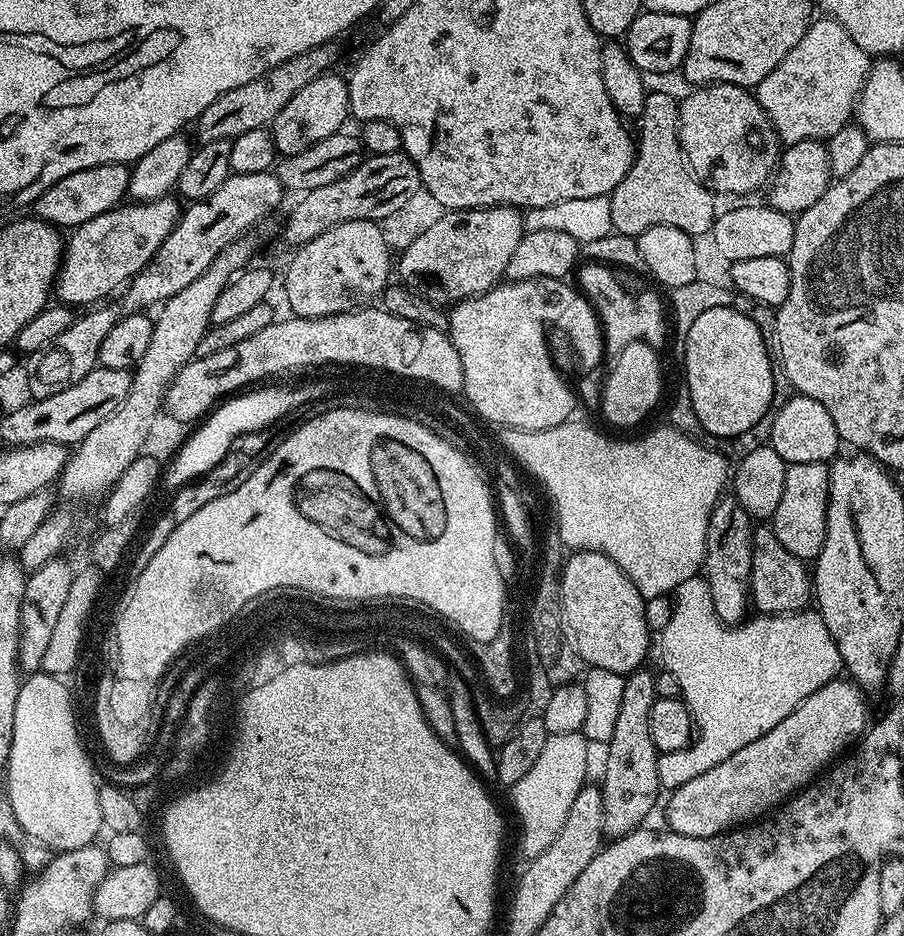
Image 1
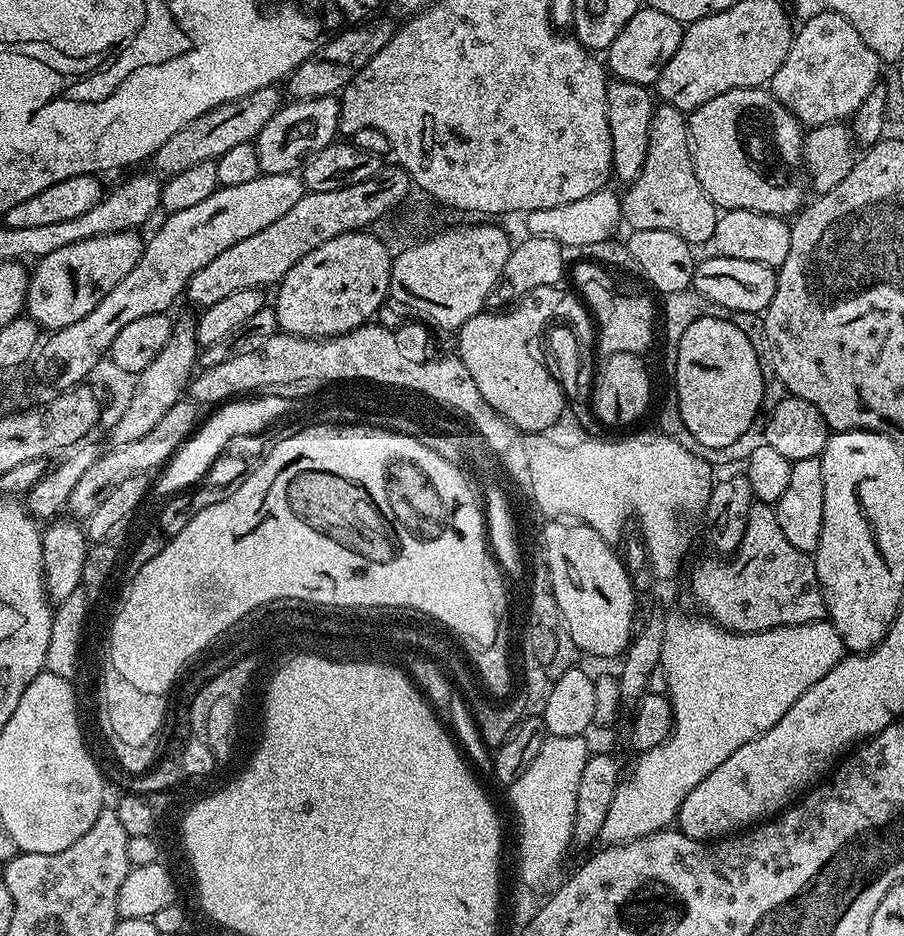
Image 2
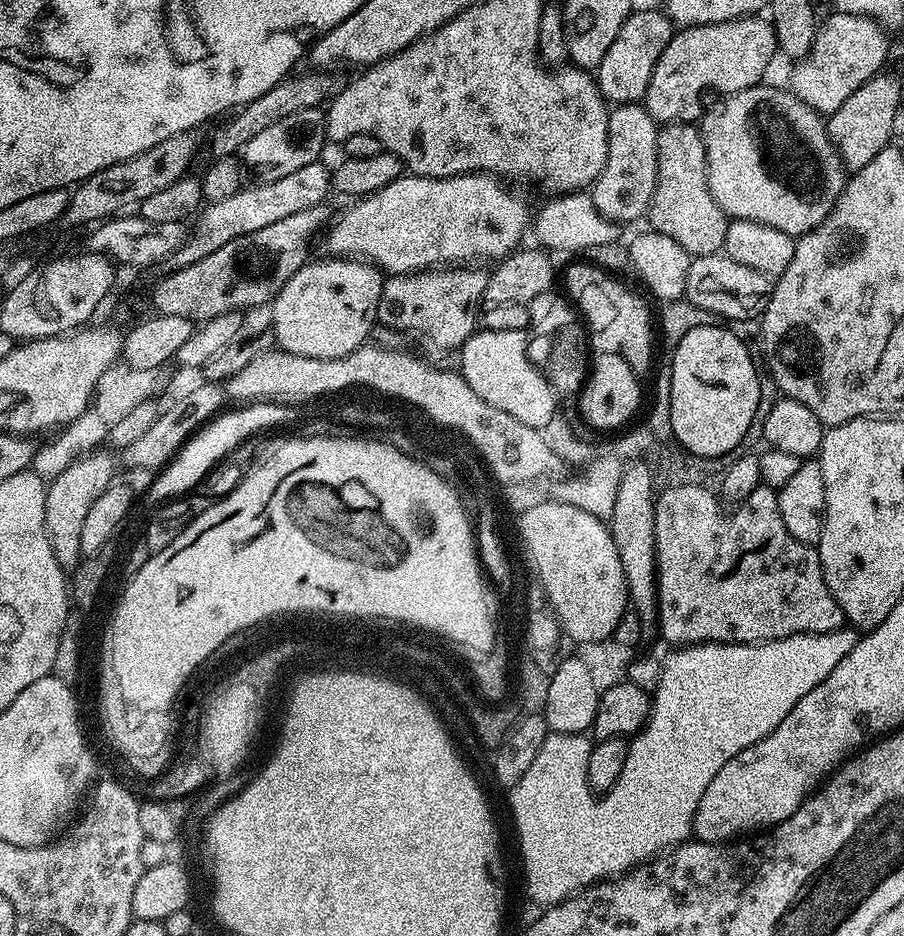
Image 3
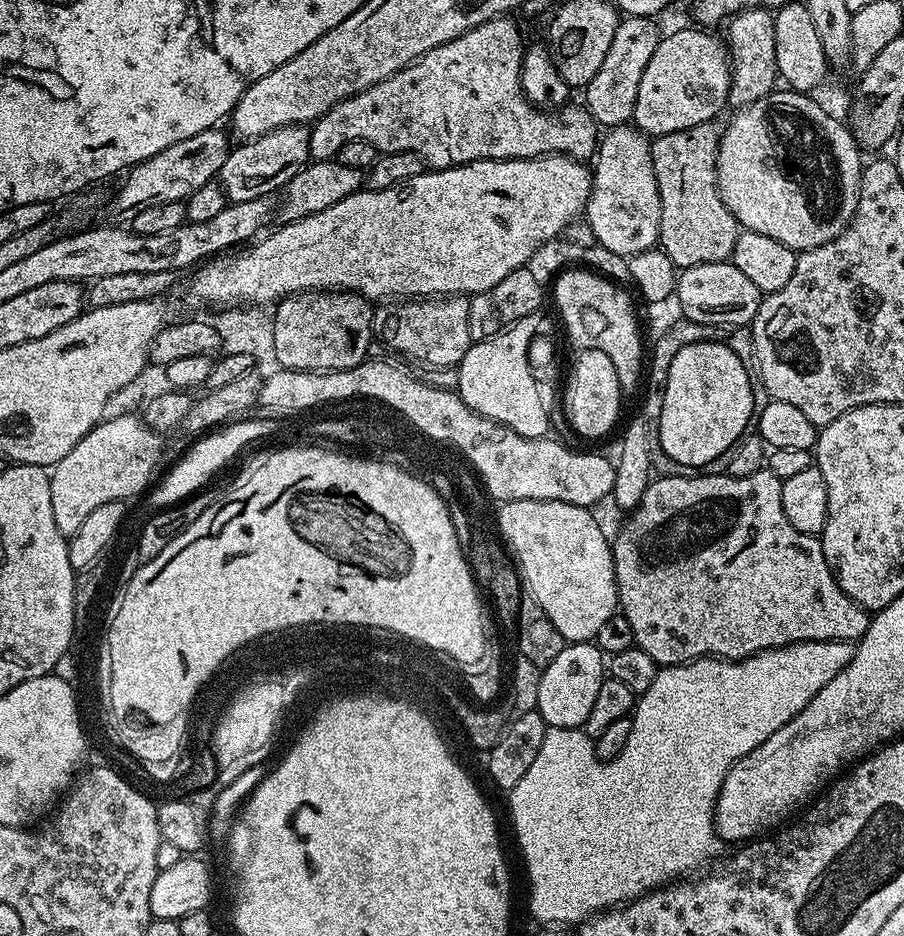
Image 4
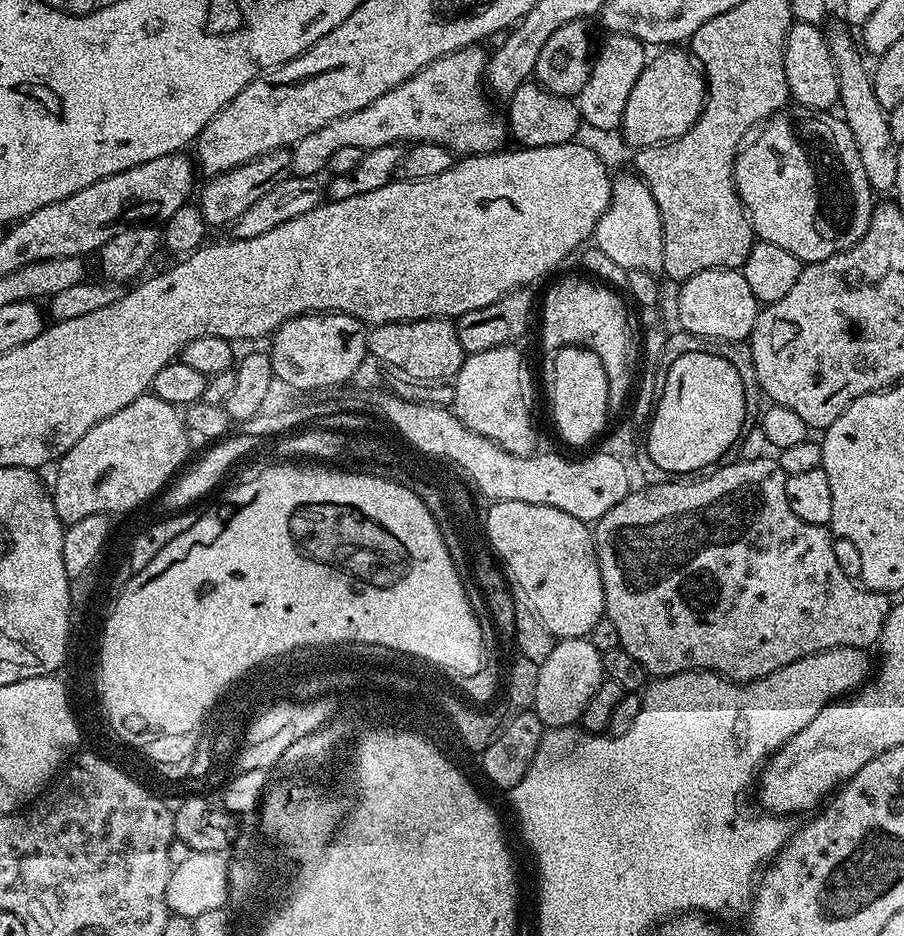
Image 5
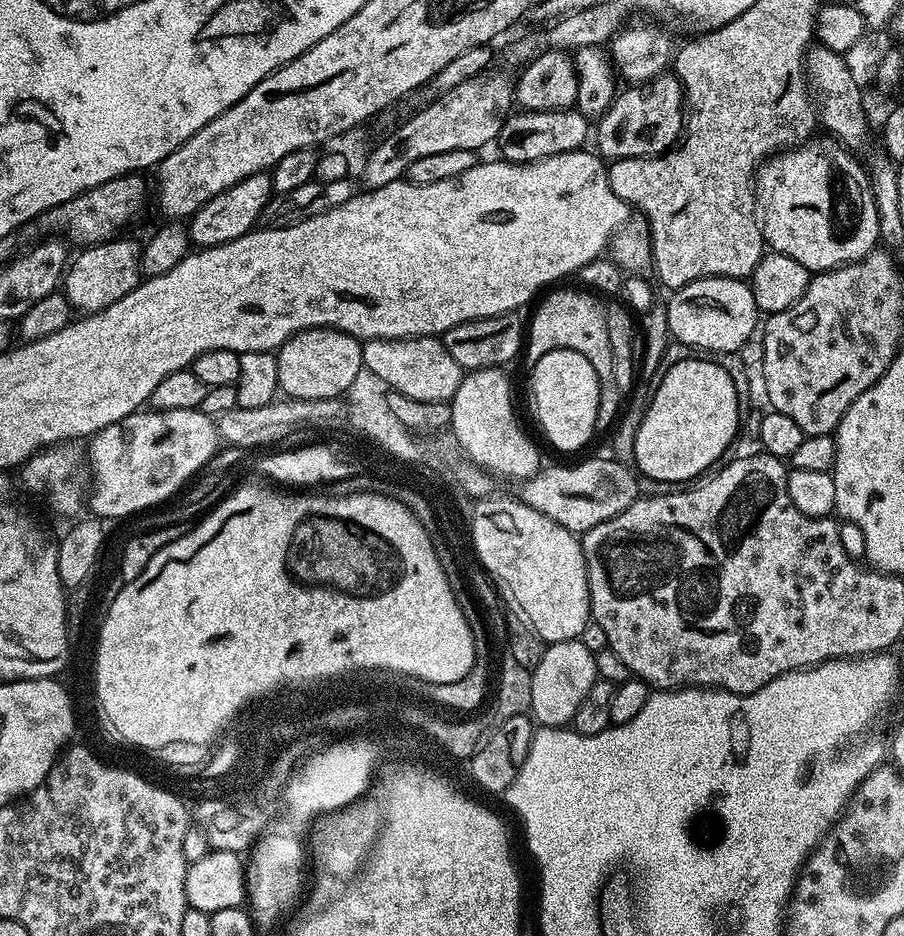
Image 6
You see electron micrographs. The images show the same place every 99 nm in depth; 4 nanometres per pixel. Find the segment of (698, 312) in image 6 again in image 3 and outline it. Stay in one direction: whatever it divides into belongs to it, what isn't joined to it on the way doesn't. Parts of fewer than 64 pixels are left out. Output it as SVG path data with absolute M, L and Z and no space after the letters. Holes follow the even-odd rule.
M726 255L695 257L686 274L686 290L683 299L696 304L702 310L708 310L717 318L725 316L728 320L748 320L759 317L772 297L773 281L763 276L758 270L750 270L750 266L742 266L742 262L734 262Z

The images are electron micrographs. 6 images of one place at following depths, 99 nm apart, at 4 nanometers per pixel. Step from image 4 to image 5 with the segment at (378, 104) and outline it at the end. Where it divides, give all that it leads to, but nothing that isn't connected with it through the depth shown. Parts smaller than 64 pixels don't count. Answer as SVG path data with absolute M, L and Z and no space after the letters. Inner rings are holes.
M483 47L459 48L457 52L446 54L434 62L430 62L422 70L418 70L406 82L394 86L382 98L374 98L370 106L362 106L362 110L354 110L354 114L346 114L342 118L334 118L334 122L326 122L318 130L306 134L297 144L291 145L293 176L321 175L328 167L330 154L339 150L341 146L354 146L361 150L386 146L387 144L403 145L407 142L422 144L441 144L450 149L453 154L487 154L505 147L504 139L509 139L510 133L506 127L506 120L488 105L484 97L486 93L486 52Z

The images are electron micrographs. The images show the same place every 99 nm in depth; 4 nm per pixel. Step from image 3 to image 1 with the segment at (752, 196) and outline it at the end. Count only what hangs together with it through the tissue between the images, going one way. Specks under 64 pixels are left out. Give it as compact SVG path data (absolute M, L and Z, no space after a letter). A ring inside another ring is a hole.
M733 84L700 86L688 97L681 99L678 107L680 145L684 151L684 159L688 161L688 167L705 188L716 194L725 192L728 196L748 196L760 187L763 189L773 179L782 155L780 135L749 89Z

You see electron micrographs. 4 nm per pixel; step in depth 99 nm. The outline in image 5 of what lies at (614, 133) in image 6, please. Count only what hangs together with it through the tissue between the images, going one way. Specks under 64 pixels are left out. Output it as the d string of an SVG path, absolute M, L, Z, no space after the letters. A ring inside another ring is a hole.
M676 46L660 50L645 64L630 98L626 101L626 114L622 114L619 135L624 135L626 143L632 150L646 146L665 144L668 140L678 138L694 126L694 122L704 109L706 99L706 77L698 67L695 59L687 51L679 52Z

